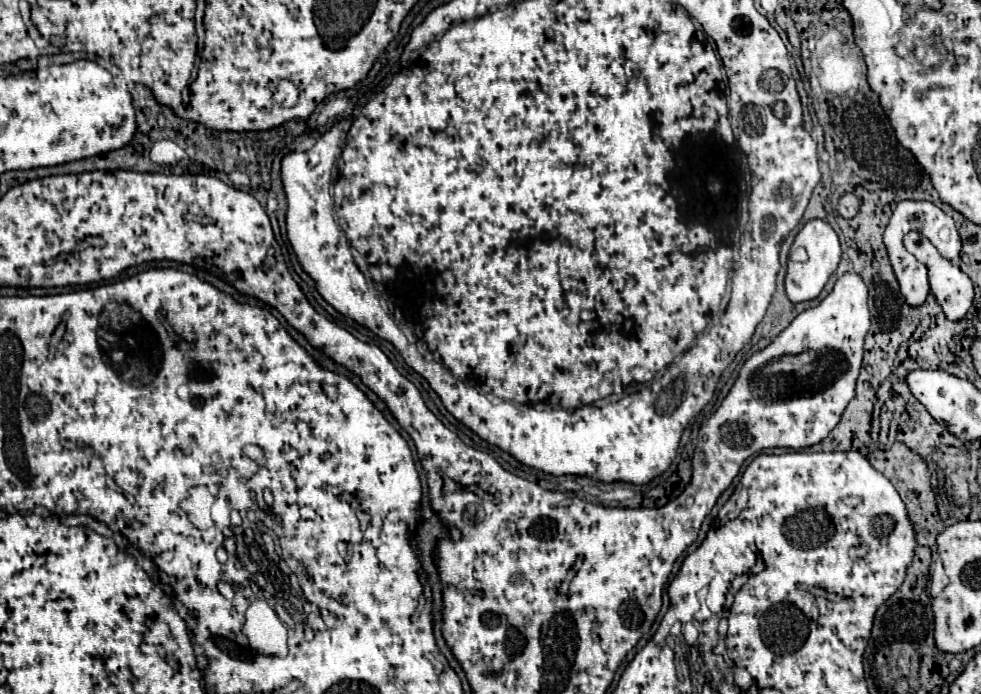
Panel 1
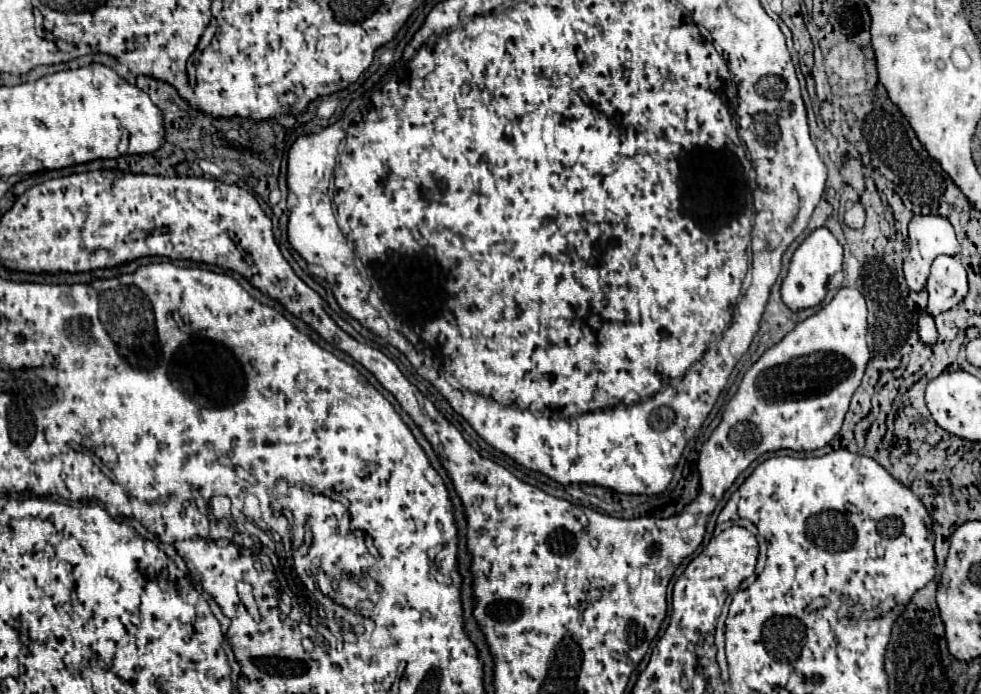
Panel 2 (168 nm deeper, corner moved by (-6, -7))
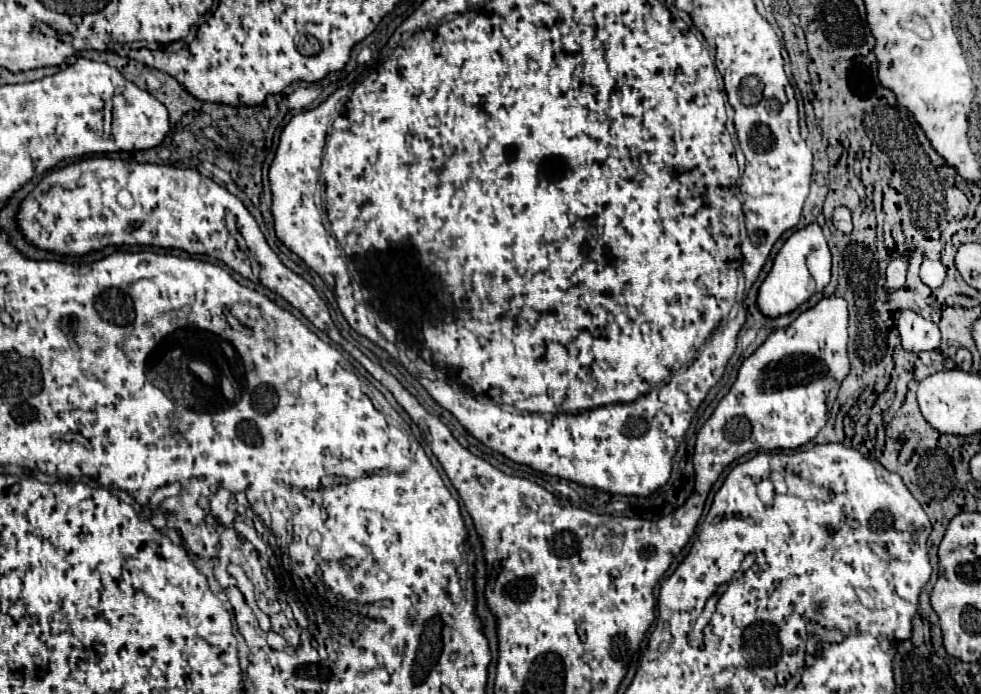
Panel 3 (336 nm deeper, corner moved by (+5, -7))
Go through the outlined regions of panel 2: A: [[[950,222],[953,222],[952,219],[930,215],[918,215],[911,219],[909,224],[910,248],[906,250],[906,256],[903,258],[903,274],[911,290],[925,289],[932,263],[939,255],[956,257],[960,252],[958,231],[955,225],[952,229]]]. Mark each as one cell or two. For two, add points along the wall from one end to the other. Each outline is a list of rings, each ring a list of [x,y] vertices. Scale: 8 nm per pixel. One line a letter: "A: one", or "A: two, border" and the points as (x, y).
A: one

